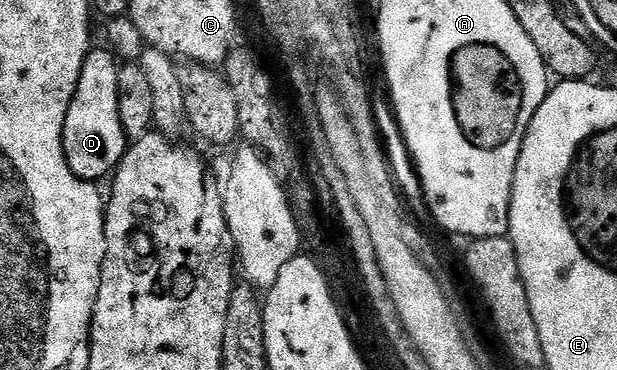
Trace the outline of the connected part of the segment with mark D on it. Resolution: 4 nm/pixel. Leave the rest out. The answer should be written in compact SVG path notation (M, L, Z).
M92 49L87 52L87 60L83 62L83 72L67 114L63 138L67 163L79 179L100 181L107 174L108 178L129 150L127 128L119 113L120 70L120 64L110 50Z

